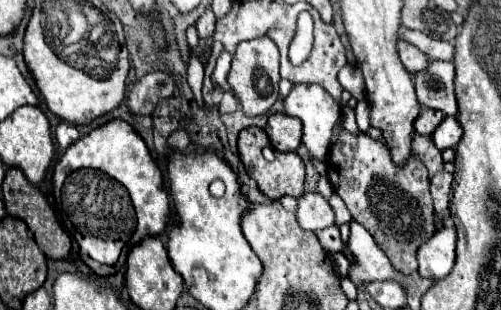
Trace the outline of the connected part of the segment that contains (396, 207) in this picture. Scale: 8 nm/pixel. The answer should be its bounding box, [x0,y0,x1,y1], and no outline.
[326,126,436,274]

